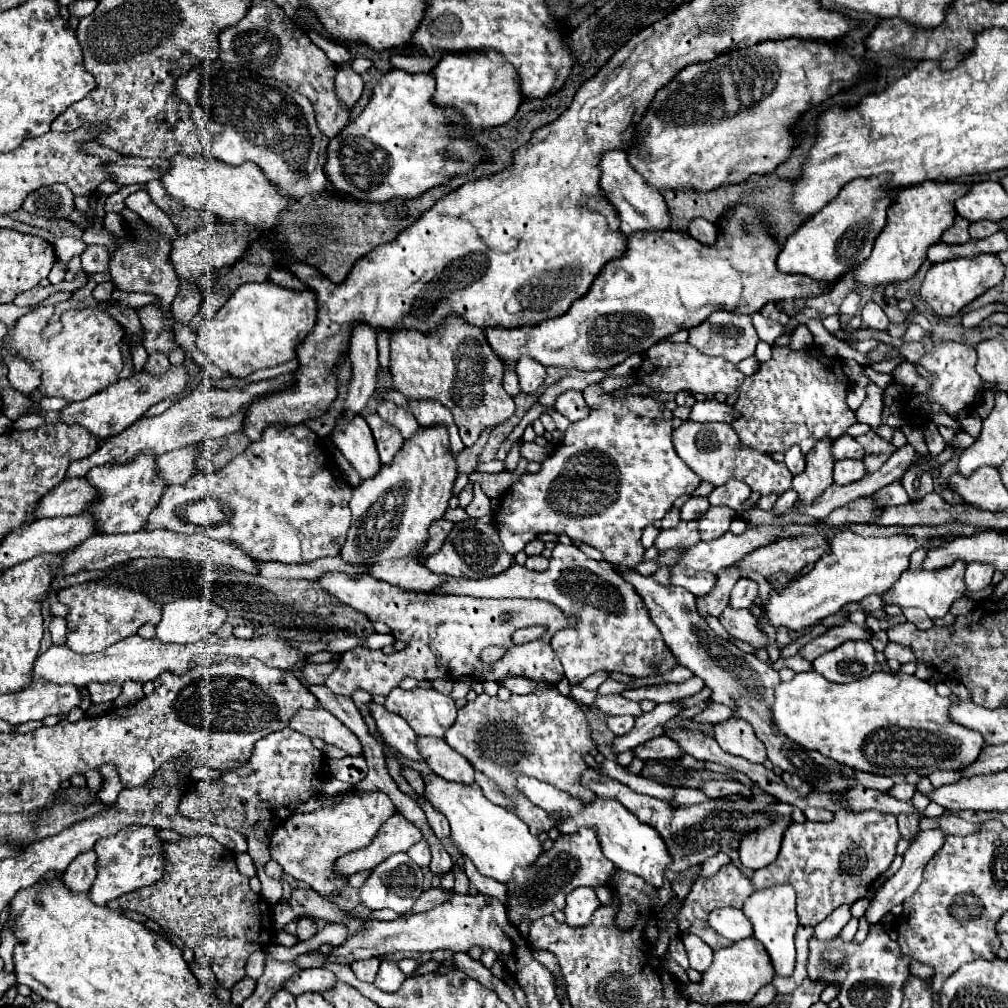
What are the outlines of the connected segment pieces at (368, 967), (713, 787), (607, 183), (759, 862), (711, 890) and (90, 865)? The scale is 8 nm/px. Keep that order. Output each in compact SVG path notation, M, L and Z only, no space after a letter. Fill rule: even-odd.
M373 957L373 959L361 959L361 961L355 961L351 965L355 977L359 981L367 981L367 983L373 983L377 971L379 971L379 965L381 965L381 959L379 957Z
M707 779L707 781L703 781L703 785L697 791L705 793L709 799L727 797L733 793L741 793L745 797L751 795L751 789L747 785L743 785L739 781L731 781L731 779Z
M609 149L601 161L601 189L605 191L609 203L617 209L621 219L621 233L629 235L633 231L649 231L649 229L669 229L669 213L667 205L661 197L661 193L653 187L649 187L639 173L633 171L633 167L627 163L623 149Z
M781 803L781 807L777 807L773 811L771 827L753 831L753 835L745 837L745 841L739 847L739 859L747 869L757 871L777 859L779 847L781 847L781 837L791 823L789 813L791 813L791 807L787 803Z
M723 865L711 879L697 879L689 891L689 895L685 897L685 905L683 909L679 911L677 915L677 923L679 923L679 931L681 935L685 933L695 933L699 935L711 949L721 949L721 947L727 947L732 945L733 942L721 937L712 929L708 924L708 916L713 909L717 907L737 907L737 909L743 909L743 903L745 899L753 893L753 885L751 881L733 865Z
M85 851L77 855L67 871L63 873L63 881L71 891L87 891L91 889L97 875L97 855L93 851Z

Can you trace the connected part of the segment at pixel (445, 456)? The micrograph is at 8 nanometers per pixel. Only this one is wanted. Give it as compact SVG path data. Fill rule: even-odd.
M419 427L417 435L403 443L393 463L383 465L377 477L353 487L349 501L353 523L341 547L341 559L353 567L373 567L389 559L419 559L429 527L447 511L455 477L457 463L449 453L447 429Z

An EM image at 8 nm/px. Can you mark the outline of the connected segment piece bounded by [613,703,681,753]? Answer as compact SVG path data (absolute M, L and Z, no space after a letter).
M661 703L653 711L643 713L641 717L635 719L635 727L629 735L615 739L615 743L613 743L615 753L623 753L627 749L633 749L633 747L653 739L653 737L659 737L663 733L663 725L671 717L675 717L679 711L681 711L681 707L675 703Z

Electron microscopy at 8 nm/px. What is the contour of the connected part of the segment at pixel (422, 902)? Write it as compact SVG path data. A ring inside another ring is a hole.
M437 887L437 889L425 889L421 893L421 897L417 899L417 903L411 907L411 911L407 911L407 913L425 913L425 911L433 909L435 905L443 903L445 899L449 899L449 893L445 893L441 887Z

